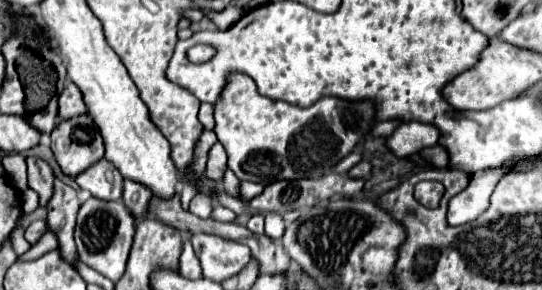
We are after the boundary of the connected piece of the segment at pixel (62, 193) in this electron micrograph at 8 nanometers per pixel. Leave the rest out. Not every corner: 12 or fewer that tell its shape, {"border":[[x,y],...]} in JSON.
{"border":[[54,182],[48,202],[48,232],[76,268],[76,192]]}

